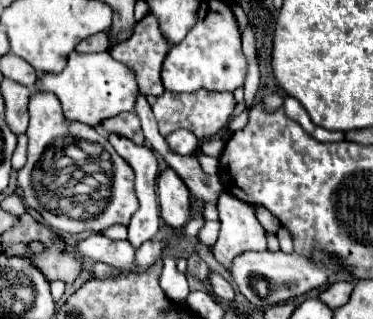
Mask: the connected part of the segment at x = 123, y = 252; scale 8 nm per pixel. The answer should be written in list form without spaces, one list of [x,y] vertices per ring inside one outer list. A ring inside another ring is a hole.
[[[91,234],[89,238],[77,242],[77,250],[83,254],[83,258],[93,258],[115,268],[133,270],[135,250],[127,240],[111,240],[103,234]]]

